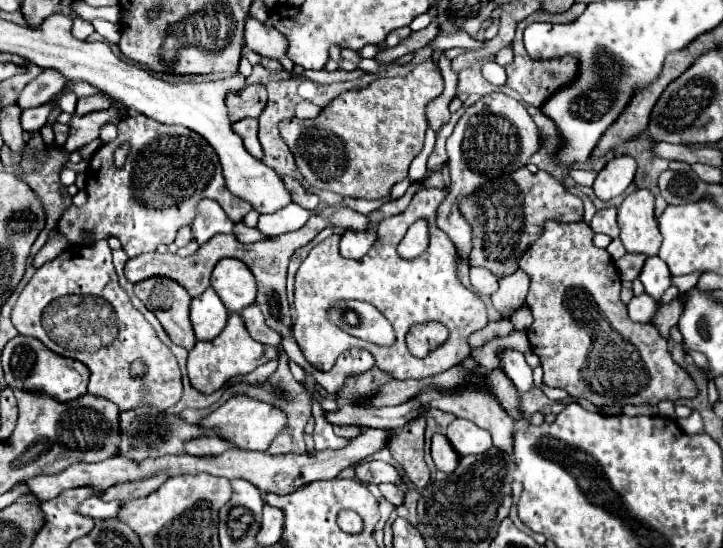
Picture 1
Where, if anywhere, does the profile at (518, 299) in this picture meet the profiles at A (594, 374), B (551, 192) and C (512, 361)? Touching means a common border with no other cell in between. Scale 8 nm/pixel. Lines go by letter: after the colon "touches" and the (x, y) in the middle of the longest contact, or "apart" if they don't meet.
A: touches (528, 283)
B: touches (509, 274)
C: apart

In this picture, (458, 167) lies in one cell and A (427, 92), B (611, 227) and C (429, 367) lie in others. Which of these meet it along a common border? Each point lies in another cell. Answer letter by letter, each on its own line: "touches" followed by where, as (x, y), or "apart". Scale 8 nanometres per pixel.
A: apart
B: apart
C: touches (444, 231)

